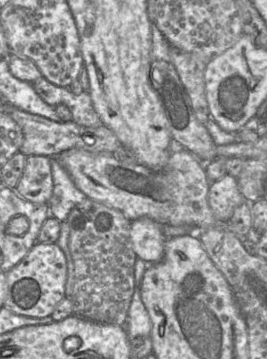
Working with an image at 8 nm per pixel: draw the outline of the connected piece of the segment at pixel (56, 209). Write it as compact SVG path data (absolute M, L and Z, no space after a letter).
M51 158L51 169L53 193L48 202L50 216L62 222L66 221L72 208L88 197L76 187L57 158Z

